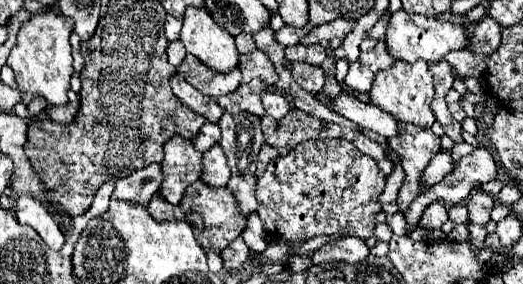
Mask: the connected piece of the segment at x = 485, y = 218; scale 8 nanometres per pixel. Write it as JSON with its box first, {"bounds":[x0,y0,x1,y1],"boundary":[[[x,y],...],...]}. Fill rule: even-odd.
{"bounds":[466,189,494,227],"boundary":[[[474,189],[470,193],[470,197],[466,199],[466,207],[470,213],[470,223],[486,227],[490,223],[490,211],[494,207],[494,199],[492,199],[492,195],[488,195],[480,189]]]}

